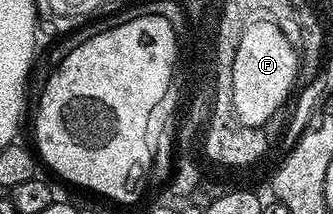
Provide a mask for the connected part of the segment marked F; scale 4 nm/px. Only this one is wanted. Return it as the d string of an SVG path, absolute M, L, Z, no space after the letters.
M259 23L259 27L250 27L247 35L241 37L236 47L236 55L232 59L232 87L234 108L242 124L266 128L268 126L266 123L282 109L283 102L287 98L288 100L292 98L296 90L295 78L299 75L299 55L295 51L298 51L296 44L291 43L289 37L281 33L281 29L267 27L267 23Z

